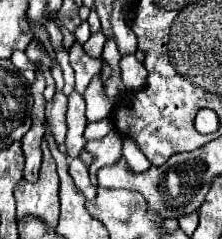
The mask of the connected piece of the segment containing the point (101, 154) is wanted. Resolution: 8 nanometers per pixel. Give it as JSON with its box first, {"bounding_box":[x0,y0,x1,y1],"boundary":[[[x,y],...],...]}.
{"bounding_box":[85,130,123,178],"boundary":[[[111,130],[105,138],[101,140],[93,140],[87,142],[85,150],[93,156],[91,162],[91,178],[95,176],[95,172],[103,166],[111,166],[117,162],[117,158],[121,158],[121,146],[123,146],[123,138],[119,138],[119,134],[115,134],[115,130]]]}

